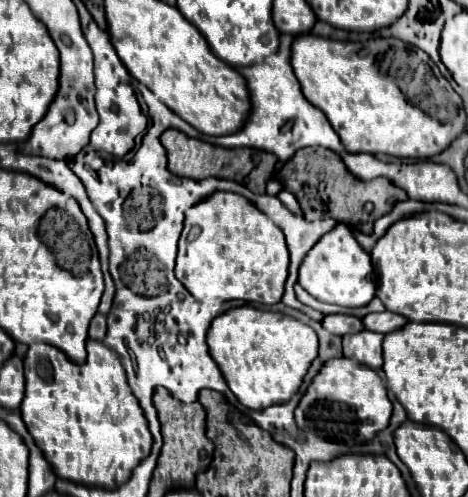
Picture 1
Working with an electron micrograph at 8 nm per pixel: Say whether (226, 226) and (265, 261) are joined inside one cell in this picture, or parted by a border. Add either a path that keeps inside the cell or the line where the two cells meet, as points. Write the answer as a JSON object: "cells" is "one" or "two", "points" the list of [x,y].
{"cells":"one","points":[[245,245]]}

